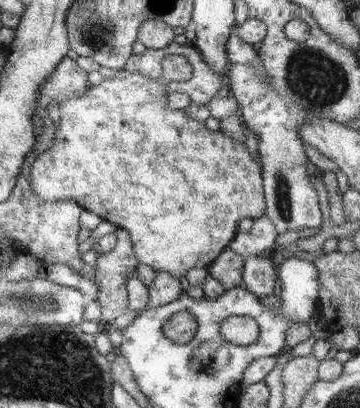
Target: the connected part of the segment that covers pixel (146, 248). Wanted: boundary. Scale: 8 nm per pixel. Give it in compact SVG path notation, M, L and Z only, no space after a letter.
M168 55L162 59L162 75L158 78L146 77L140 73L132 73L126 69L117 70L112 77L104 77L102 82L90 85L82 95L74 95L59 106L60 122L56 126L54 143L48 150L42 151L30 166L29 184L31 191L41 202L74 201L83 209L98 214L104 221L116 225L130 233L134 255L138 262L151 266L156 272L167 272L175 277L186 276L190 268L208 269L214 259L226 249L239 232L239 222L242 219L257 219L264 216L266 201L263 190L261 158L250 153L244 141L234 141L222 131L212 131L202 122L186 116L183 109L174 110L168 105L166 82L186 80L192 76L193 68L188 59L180 55Z

